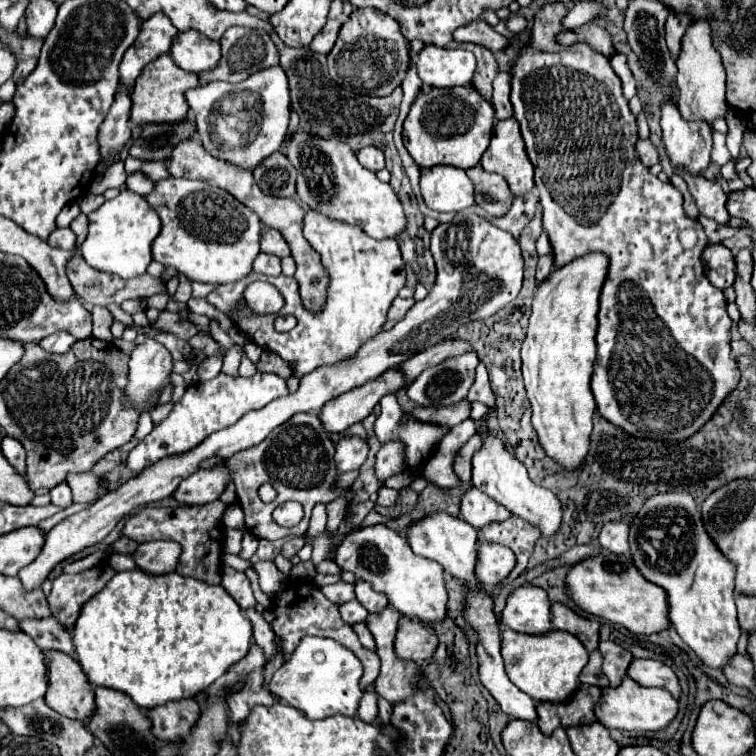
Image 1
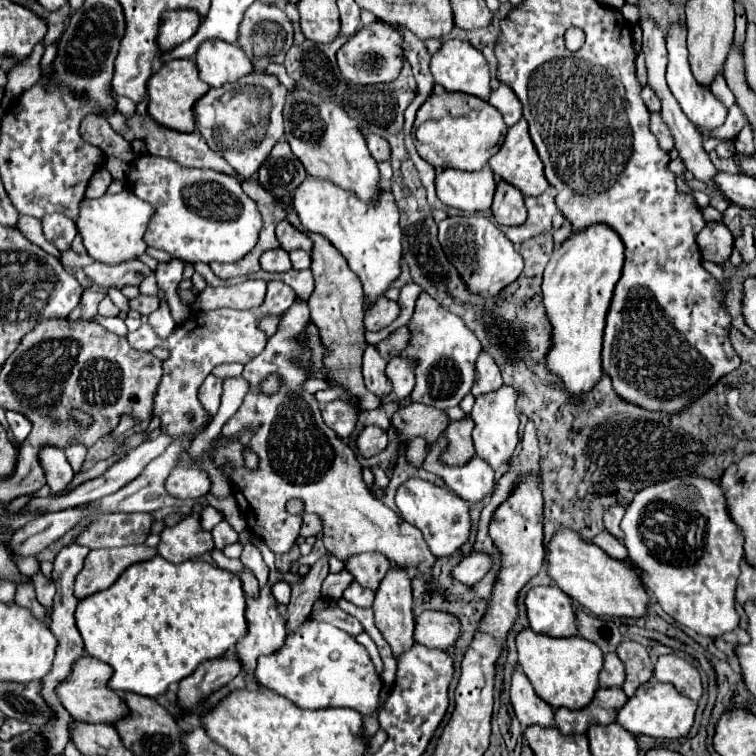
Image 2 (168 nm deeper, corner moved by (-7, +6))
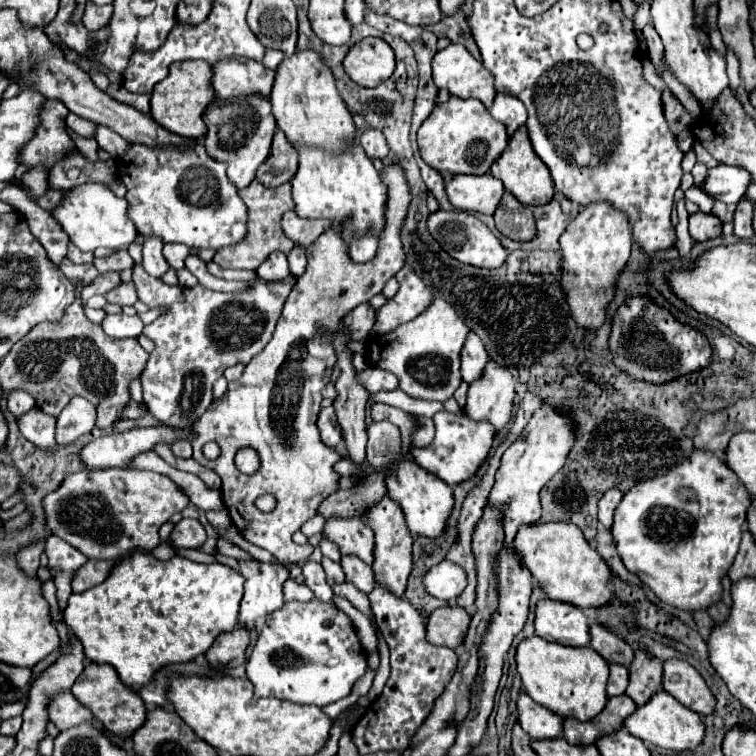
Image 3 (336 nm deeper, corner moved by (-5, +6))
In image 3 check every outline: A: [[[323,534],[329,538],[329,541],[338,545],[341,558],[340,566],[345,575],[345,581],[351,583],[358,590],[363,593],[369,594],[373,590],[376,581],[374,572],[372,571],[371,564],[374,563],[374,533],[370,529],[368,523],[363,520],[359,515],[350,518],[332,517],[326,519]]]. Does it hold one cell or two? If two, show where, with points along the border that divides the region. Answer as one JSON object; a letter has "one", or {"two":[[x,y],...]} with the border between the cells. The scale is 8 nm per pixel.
{"A":{"two":[[341,555],[354,553],[370,565]]}}

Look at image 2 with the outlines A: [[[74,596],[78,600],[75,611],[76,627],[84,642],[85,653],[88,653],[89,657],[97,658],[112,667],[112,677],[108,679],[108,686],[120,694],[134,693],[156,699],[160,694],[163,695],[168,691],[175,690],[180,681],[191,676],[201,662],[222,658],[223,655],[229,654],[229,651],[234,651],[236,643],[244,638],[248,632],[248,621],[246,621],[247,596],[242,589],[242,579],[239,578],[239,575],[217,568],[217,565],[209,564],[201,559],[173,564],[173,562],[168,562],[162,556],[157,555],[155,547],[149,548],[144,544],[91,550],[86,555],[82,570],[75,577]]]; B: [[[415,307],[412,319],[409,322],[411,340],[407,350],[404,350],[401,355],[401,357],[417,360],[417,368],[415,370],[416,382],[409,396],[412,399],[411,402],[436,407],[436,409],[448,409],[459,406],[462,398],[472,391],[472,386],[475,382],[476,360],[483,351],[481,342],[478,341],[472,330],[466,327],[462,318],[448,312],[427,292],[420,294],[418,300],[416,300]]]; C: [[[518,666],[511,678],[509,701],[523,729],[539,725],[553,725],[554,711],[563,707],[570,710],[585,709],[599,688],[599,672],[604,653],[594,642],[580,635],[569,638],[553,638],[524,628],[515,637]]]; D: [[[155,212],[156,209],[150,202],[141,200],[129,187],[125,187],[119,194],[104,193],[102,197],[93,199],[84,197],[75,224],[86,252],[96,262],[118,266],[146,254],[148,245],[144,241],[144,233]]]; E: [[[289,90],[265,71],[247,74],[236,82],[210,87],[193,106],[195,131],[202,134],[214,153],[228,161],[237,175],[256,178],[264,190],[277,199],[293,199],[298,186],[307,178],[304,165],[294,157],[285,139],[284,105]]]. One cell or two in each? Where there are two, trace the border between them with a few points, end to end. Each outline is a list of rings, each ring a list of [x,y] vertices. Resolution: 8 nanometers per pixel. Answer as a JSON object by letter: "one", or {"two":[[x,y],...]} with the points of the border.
{"A":{"two":[[156,555],[132,563],[108,587],[87,595],[78,601]]},"B":"one","C":{"two":[[518,664],[533,689],[554,709]]},"D":"one","E":{"two":[[284,139],[280,139],[271,148],[257,169],[256,177]]}}

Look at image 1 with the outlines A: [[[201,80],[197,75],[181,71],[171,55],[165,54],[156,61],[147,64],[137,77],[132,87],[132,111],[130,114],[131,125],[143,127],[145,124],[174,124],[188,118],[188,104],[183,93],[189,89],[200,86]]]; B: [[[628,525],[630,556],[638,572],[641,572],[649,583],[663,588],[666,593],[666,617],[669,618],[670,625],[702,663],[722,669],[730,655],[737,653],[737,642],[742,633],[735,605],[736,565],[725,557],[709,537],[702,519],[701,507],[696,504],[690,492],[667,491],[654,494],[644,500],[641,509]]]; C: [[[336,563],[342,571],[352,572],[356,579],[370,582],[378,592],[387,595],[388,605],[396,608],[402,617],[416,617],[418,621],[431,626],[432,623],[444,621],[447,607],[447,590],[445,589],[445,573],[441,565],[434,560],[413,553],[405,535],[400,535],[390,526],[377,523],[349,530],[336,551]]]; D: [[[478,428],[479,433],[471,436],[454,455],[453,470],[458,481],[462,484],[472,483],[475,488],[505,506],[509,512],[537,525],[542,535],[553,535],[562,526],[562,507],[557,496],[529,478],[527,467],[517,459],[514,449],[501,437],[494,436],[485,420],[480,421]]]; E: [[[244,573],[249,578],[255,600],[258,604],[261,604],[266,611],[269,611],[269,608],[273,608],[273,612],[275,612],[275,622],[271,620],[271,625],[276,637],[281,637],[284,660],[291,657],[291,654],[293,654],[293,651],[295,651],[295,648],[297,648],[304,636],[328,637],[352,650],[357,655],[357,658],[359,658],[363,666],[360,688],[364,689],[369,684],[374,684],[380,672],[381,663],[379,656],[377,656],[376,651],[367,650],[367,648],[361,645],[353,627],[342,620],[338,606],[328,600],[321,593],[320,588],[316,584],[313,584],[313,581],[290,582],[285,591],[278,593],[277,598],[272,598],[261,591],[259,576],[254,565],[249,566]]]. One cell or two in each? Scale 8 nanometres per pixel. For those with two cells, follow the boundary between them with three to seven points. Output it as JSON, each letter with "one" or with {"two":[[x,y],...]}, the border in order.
{"A":"one","B":"one","C":"one","D":{"two":[[479,433],[481,444],[472,454],[471,458],[471,482]]},"E":"one"}

